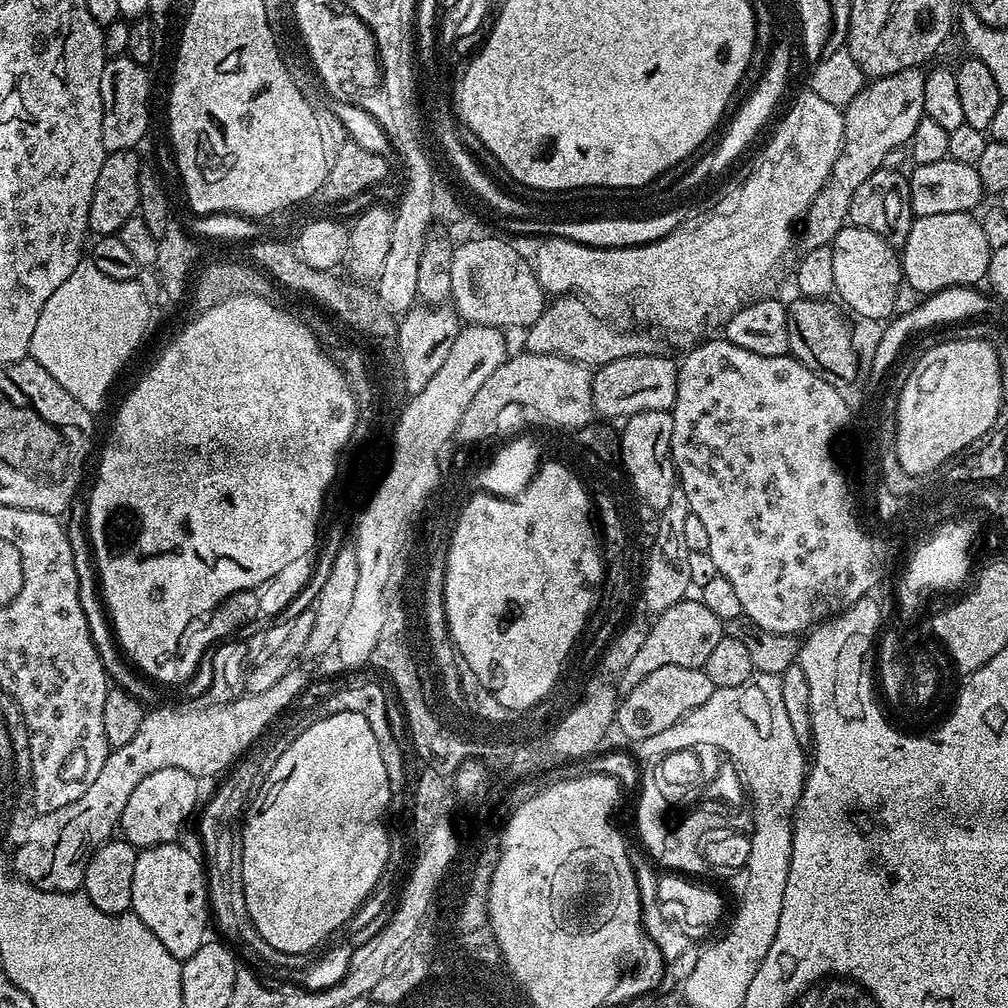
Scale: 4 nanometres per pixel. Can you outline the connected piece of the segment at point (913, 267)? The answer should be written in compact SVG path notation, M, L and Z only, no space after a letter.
M973 213L915 217L902 249L903 283L921 294L936 293L952 287L971 288L987 277L992 250L990 242L986 242L986 234L982 234L979 219Z

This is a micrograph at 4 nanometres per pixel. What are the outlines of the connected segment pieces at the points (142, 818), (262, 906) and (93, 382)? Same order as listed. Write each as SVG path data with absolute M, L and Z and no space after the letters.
M154 770L154 774L142 778L142 782L138 782L138 786L134 786L133 792L130 793L126 810L122 810L122 818L118 825L119 835L137 849L173 843L179 837L176 835L179 834L180 827L187 822L188 815L192 811L193 815L201 803L200 784L201 781L186 774L186 770Z
M343 712L342 714L334 714L333 717L324 718L310 726L302 732L297 739L294 740L285 753L282 754L278 762L274 762L274 770L270 770L267 780L262 785L262 791L259 793L260 805L256 808L256 813L249 815L244 821L244 837L242 838L242 882L244 883L246 910L248 911L249 918L253 920L254 926L259 928L262 938L266 940L274 948L278 950L285 957L296 956L299 952L308 952L311 948L316 948L328 935L331 934L335 928L344 928L349 923L352 915L360 908L360 905L372 895L372 891L379 881L382 871L381 863L384 861L384 848L380 844L380 823L382 822L381 806L384 804L386 794L388 791L387 774L385 763L382 762L382 751L378 746L378 741L374 738L374 733L370 730L370 722L366 722L366 718L362 718L362 714L354 714L353 712Z
M81 258L74 274L46 298L34 338L30 338L30 356L54 377L80 405L89 410L104 400L108 387L116 380L120 367L144 340L153 314L143 286L136 280L119 280L102 274L91 258Z

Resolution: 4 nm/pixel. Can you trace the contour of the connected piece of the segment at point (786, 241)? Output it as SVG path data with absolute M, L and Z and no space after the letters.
M804 90L800 101L781 118L776 133L761 150L752 173L733 192L726 193L705 220L698 221L693 228L675 228L661 240L640 244L636 248L595 248L577 240L568 240L565 236L553 236L543 241L545 244L537 250L536 260L534 256L538 282L545 293L579 294L601 313L633 316L640 323L637 325L653 324L672 336L692 340L688 342L715 337L739 308L751 304L771 282L788 247L794 244L792 227L795 224L797 227L808 213L818 190L822 190L827 182L843 145L843 111L818 98L811 90Z

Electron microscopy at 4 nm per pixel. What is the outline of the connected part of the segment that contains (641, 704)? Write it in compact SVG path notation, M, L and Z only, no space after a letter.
M662 666L654 673L642 678L642 682L622 697L616 709L615 727L631 742L639 742L659 734L674 722L678 722L690 710L702 706L710 698L713 687L710 678L706 678L703 667Z

